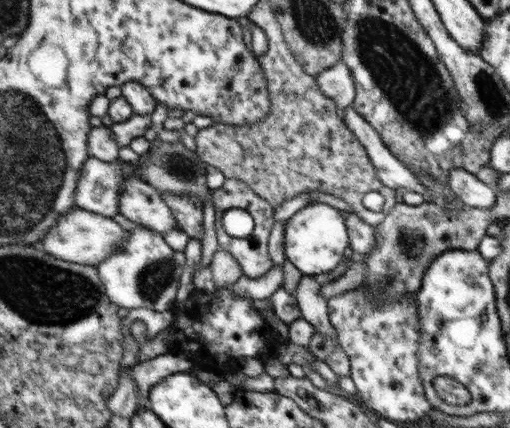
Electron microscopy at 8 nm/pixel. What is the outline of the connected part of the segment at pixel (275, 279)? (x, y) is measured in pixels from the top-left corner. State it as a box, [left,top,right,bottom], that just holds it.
[230,265,285,300]

